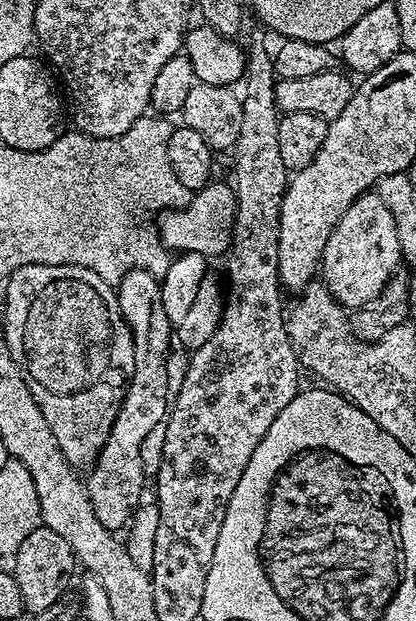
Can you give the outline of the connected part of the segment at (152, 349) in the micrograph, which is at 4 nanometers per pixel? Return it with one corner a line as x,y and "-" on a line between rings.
129,270
116,284
116,293
122,319
134,341
134,374
130,377
129,387
120,404
120,412
112,424
112,432
88,477
96,520
100,520
100,524
112,532
118,532
118,529
121,531
143,501
142,485
146,482
146,474
142,471
141,446
154,429
157,431
165,423
172,402
170,370
166,367
170,342
172,346
172,320
162,307
159,279
146,270

